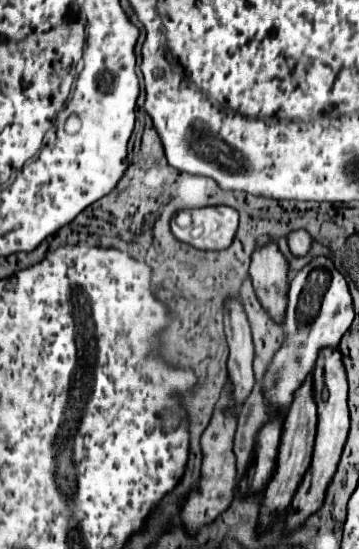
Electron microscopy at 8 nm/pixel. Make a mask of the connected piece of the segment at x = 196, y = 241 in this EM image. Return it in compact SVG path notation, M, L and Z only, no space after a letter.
M217 205L217 207L201 207L201 209L189 209L193 217L193 227L203 227L203 233L199 237L191 237L191 229L181 229L171 221L173 235L193 245L195 249L227 249L237 233L239 225L239 213L231 207Z

